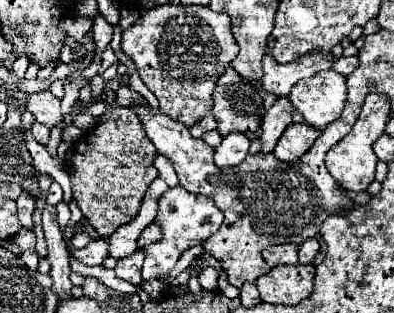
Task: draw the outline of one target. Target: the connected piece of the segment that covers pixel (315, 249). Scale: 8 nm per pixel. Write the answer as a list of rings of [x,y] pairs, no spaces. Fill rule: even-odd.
[[[307,239],[299,247],[299,263],[313,263],[317,253],[319,253],[319,241],[317,239]]]

